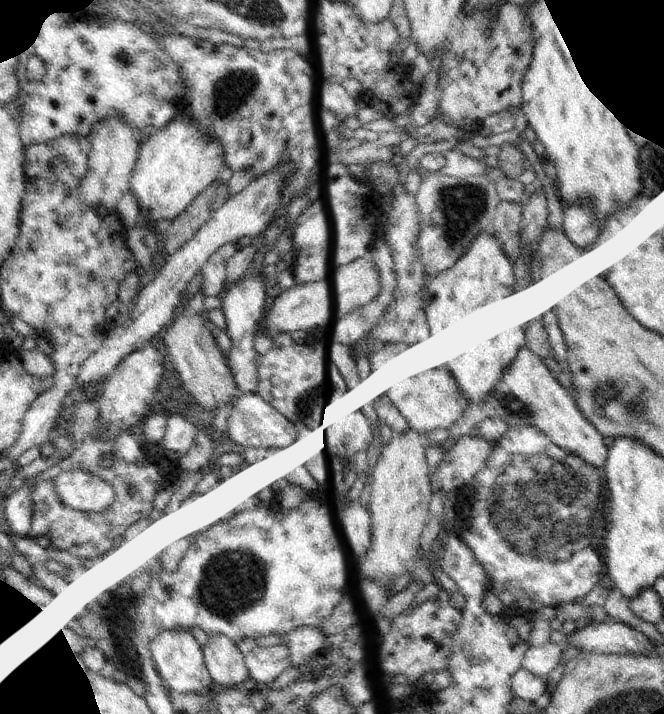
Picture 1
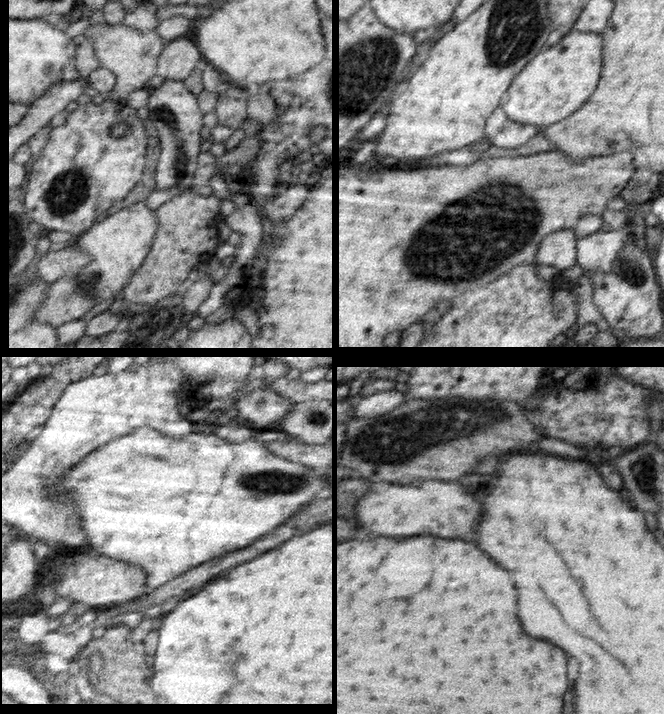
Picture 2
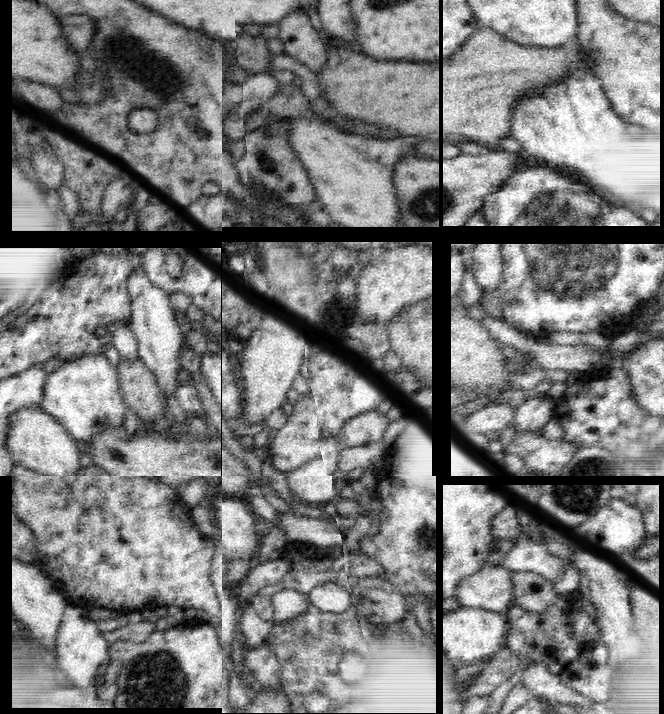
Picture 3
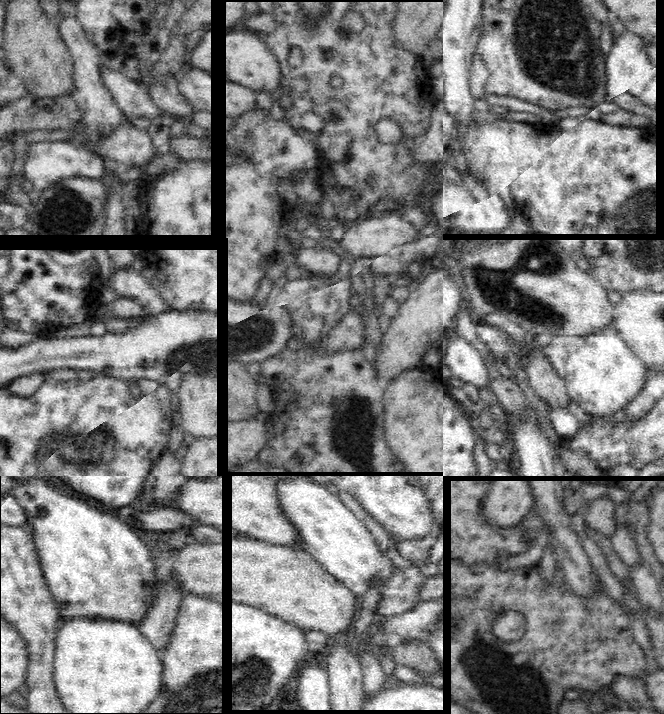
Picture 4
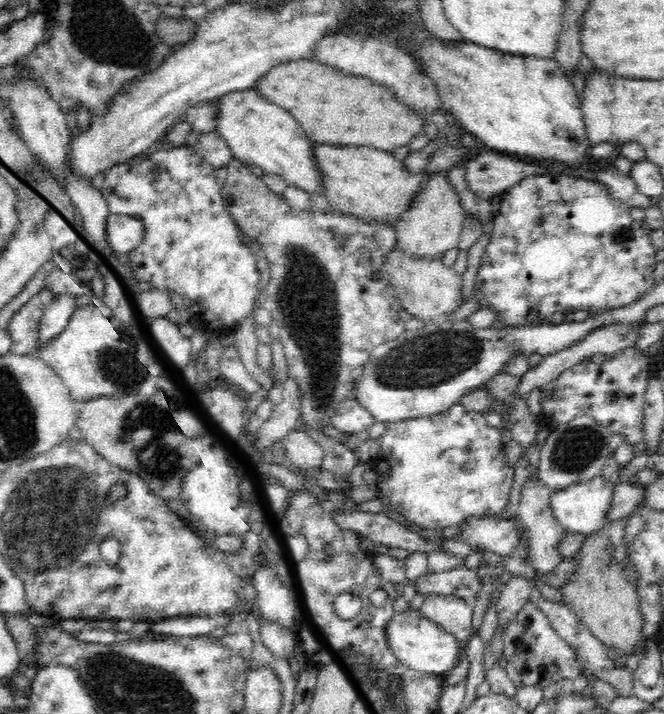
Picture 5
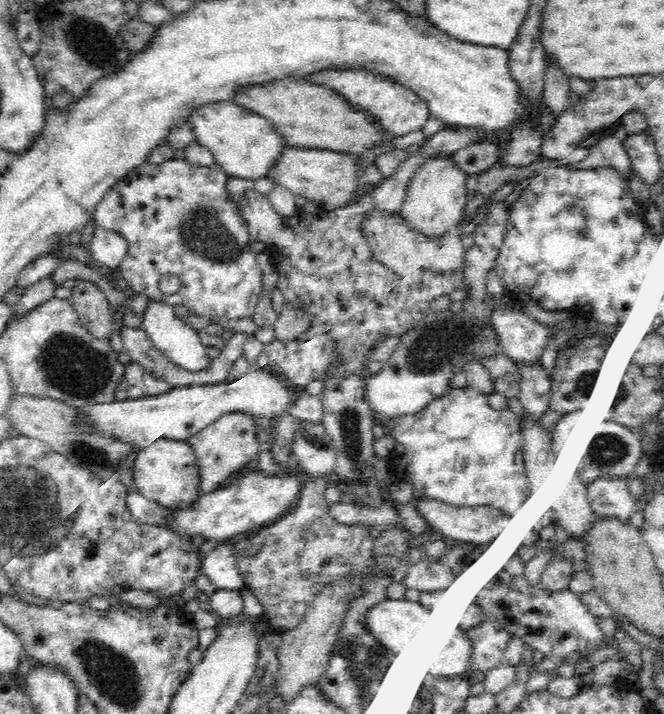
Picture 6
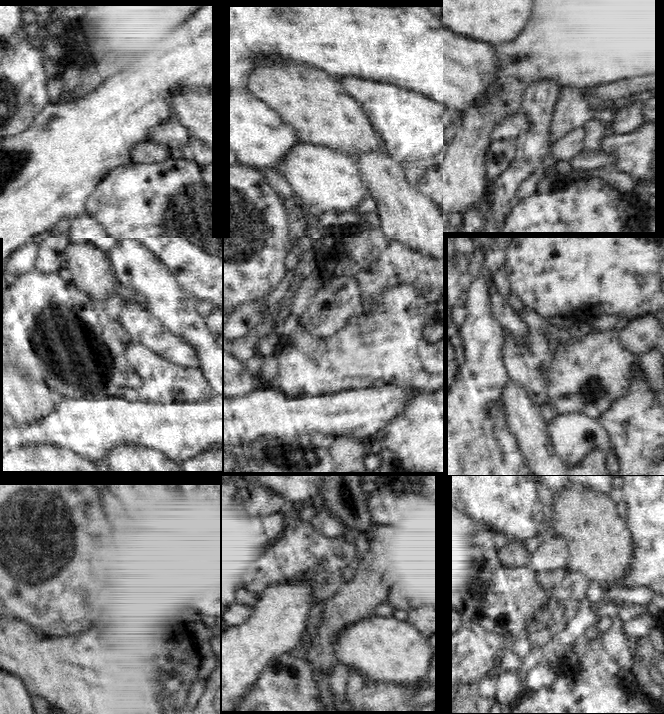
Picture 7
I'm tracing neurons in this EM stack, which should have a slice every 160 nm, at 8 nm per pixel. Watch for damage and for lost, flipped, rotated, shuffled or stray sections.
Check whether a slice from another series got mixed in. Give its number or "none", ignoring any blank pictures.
2

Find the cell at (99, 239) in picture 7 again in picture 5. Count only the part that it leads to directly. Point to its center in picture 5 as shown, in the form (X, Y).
(124, 233)

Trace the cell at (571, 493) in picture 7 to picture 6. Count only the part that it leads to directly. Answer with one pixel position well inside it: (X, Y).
(624, 571)

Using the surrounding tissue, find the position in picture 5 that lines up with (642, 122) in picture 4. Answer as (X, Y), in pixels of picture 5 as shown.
(64, 626)

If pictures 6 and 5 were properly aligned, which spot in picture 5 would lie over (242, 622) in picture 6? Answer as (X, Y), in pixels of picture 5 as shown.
(290, 644)

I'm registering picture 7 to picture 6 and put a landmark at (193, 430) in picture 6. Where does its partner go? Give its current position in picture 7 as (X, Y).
(196, 452)

